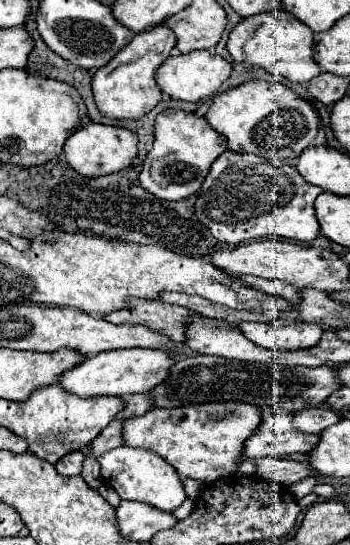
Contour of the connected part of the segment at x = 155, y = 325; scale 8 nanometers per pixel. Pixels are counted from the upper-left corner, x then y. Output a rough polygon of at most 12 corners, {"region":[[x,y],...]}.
{"region":[[148,300],[106,314],[108,322],[144,324],[184,342],[188,308]]}

